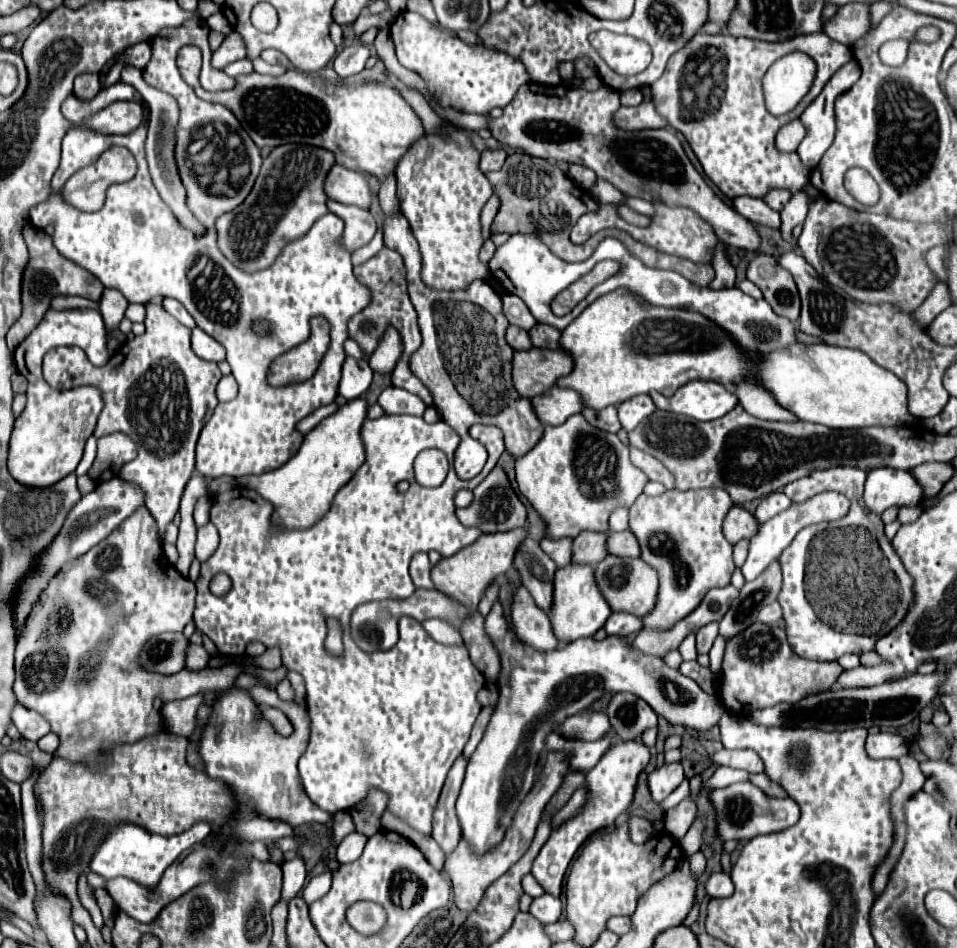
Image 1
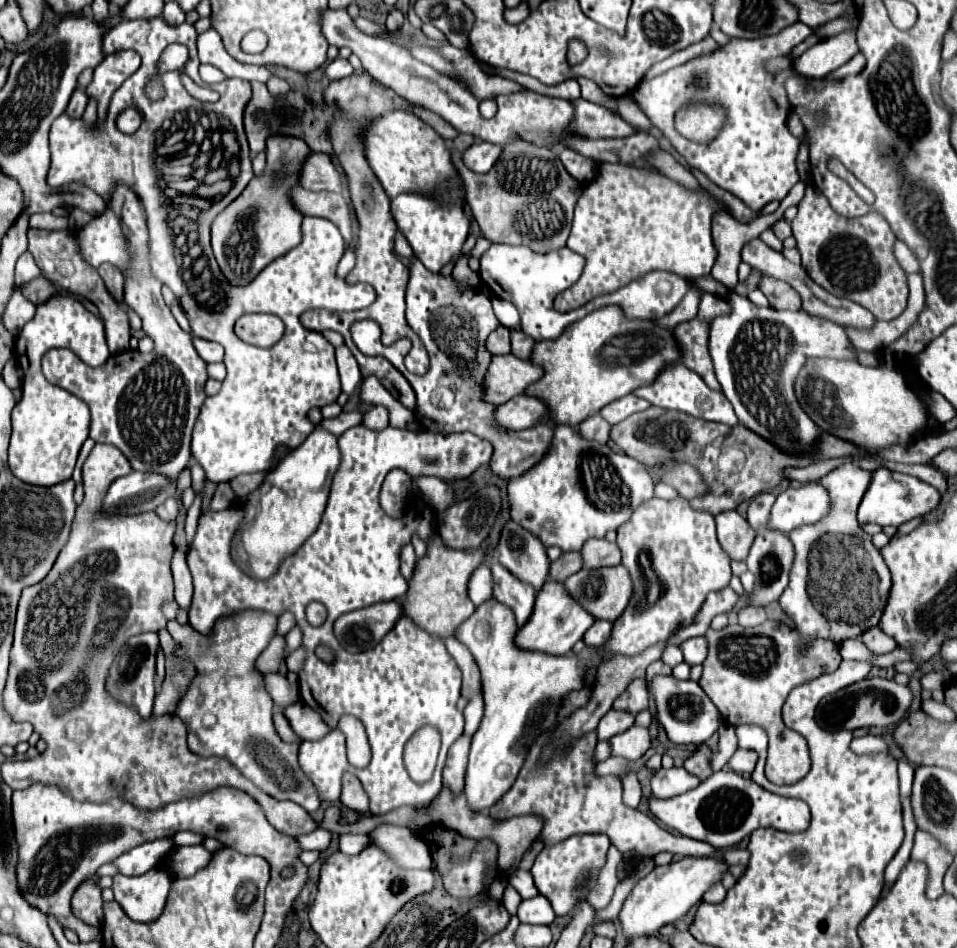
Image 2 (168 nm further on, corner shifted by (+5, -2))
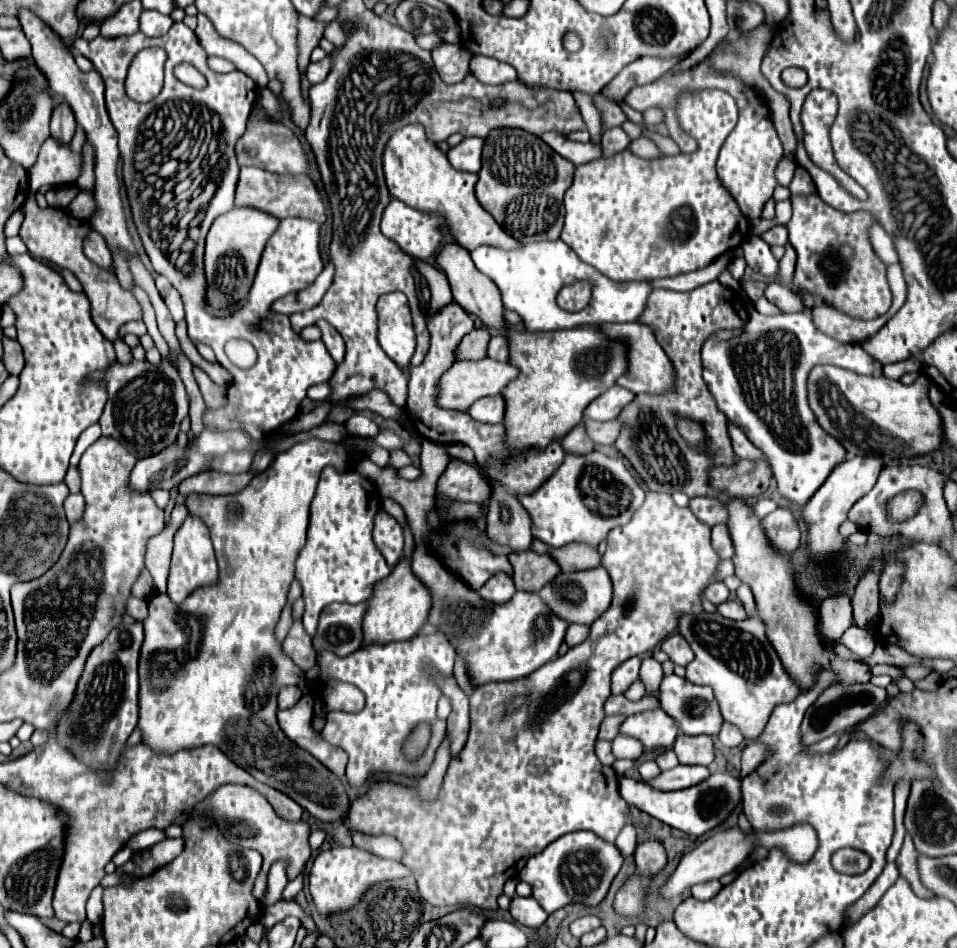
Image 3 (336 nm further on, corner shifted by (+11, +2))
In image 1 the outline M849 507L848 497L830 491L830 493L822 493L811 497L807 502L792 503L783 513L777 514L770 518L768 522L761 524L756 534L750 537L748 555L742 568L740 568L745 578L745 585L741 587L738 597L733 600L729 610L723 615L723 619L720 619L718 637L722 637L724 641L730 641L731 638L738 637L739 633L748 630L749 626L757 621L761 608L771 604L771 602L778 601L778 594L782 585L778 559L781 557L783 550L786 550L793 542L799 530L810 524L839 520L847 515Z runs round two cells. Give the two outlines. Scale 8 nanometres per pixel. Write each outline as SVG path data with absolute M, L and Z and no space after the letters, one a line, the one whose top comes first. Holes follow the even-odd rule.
M830 491L830 493L822 493L811 497L807 502L792 503L783 513L777 514L770 518L768 522L761 524L756 534L750 537L748 555L742 568L740 568L745 581L755 580L770 564L778 561L783 550L790 546L791 542L795 539L795 535L804 526L823 521L839 520L847 515L849 507L850 501L848 501L848 497L835 491Z
M779 562L770 564L763 573L753 581L741 587L738 597L733 600L727 613L718 623L718 637L730 641L738 637L743 630L748 630L757 621L761 608L778 601L781 591L782 575Z

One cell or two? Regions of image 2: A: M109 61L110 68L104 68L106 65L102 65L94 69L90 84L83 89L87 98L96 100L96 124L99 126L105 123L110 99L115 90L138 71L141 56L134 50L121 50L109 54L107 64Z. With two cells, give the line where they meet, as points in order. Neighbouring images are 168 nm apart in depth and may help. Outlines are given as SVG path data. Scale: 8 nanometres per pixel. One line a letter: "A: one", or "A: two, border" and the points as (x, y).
A: one

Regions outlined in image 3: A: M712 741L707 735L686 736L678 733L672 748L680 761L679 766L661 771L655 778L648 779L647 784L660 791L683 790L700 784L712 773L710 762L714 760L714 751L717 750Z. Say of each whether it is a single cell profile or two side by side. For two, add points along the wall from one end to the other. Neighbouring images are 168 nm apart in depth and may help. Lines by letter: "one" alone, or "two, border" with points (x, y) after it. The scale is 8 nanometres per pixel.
A: two, border (679, 764), (699, 764), (709, 767)

